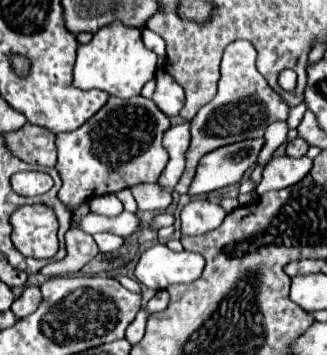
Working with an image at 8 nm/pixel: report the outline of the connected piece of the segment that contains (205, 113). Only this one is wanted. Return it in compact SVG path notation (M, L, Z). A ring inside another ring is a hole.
M234 41L226 47L222 65L220 65L222 77L218 83L218 93L190 121L190 147L186 151L186 169L176 185L176 191L180 195L188 193L188 187L196 175L196 167L206 153L210 153L222 145L262 137L264 129L270 123L288 119L288 107L282 105L282 101L278 101L278 93L274 93L268 87L266 79L258 73L258 69L254 69L254 67L246 69L246 65L254 65L254 61L256 61L256 53L252 49L252 43Z

